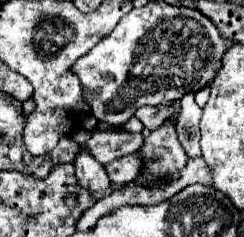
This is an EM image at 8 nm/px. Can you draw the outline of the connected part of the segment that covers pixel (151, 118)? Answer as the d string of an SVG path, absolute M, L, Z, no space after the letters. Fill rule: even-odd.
M141 106L135 116L147 130L157 130L167 118L173 118L173 112L167 106Z

